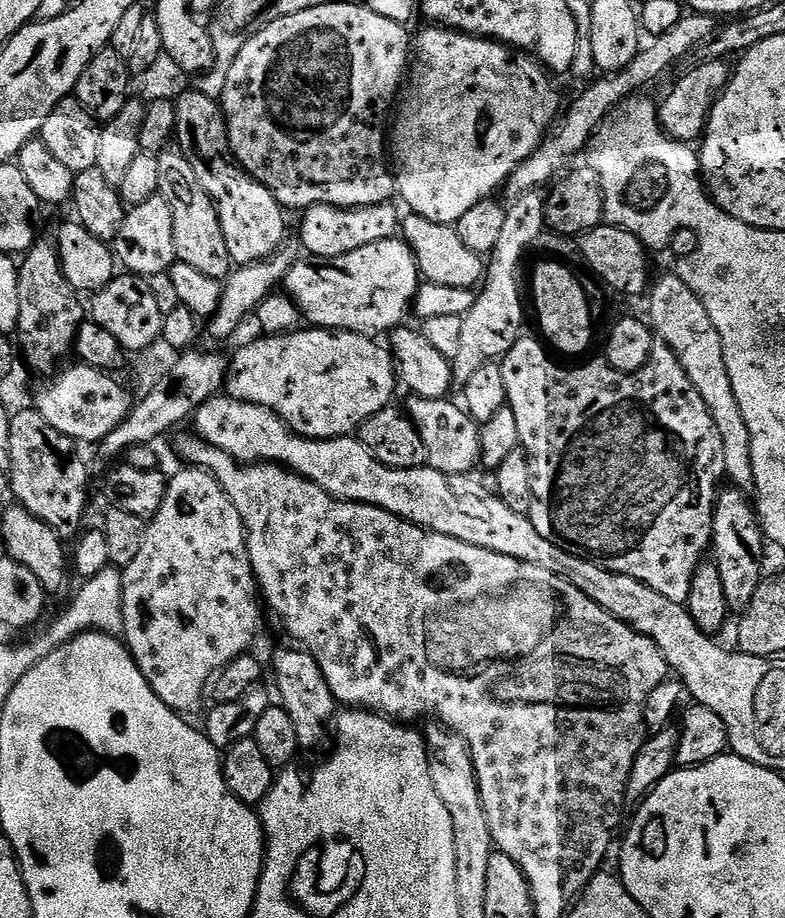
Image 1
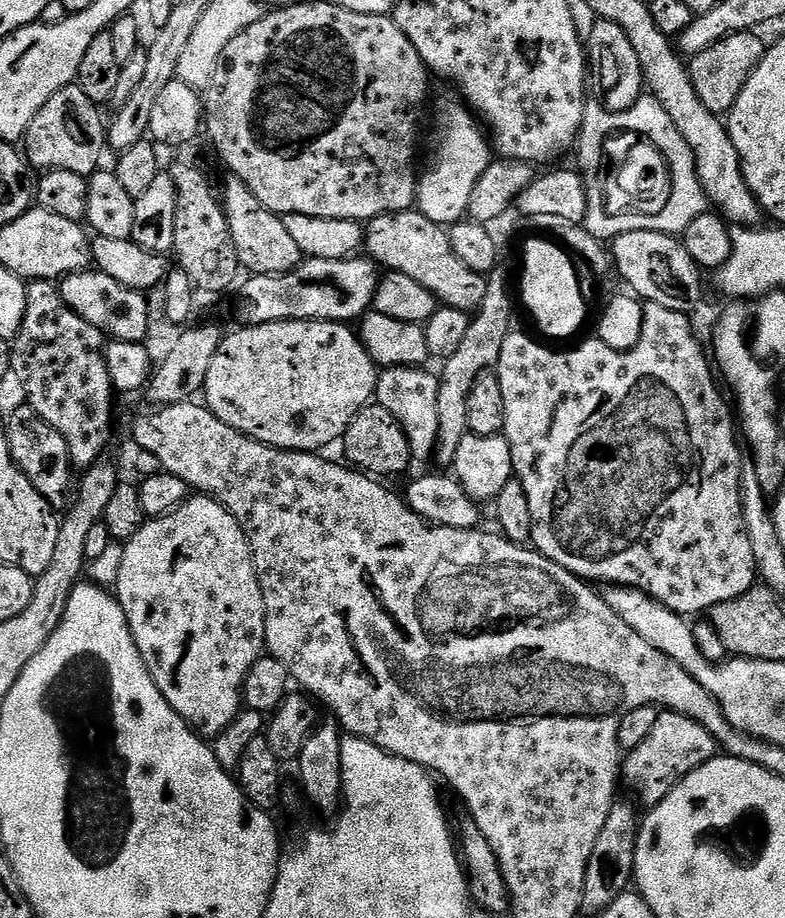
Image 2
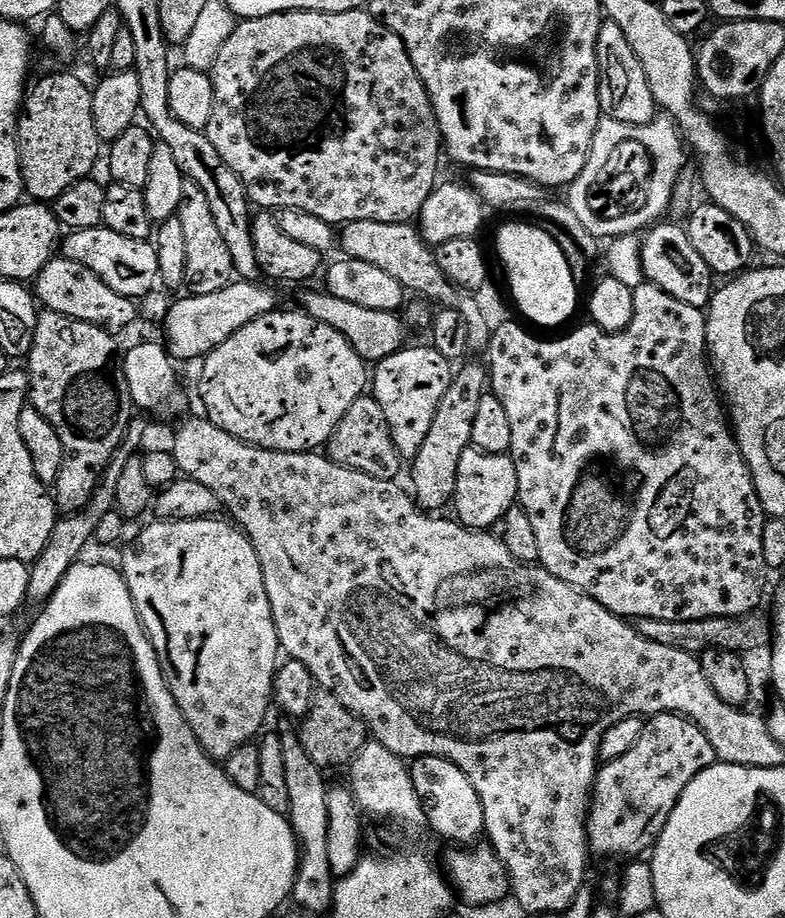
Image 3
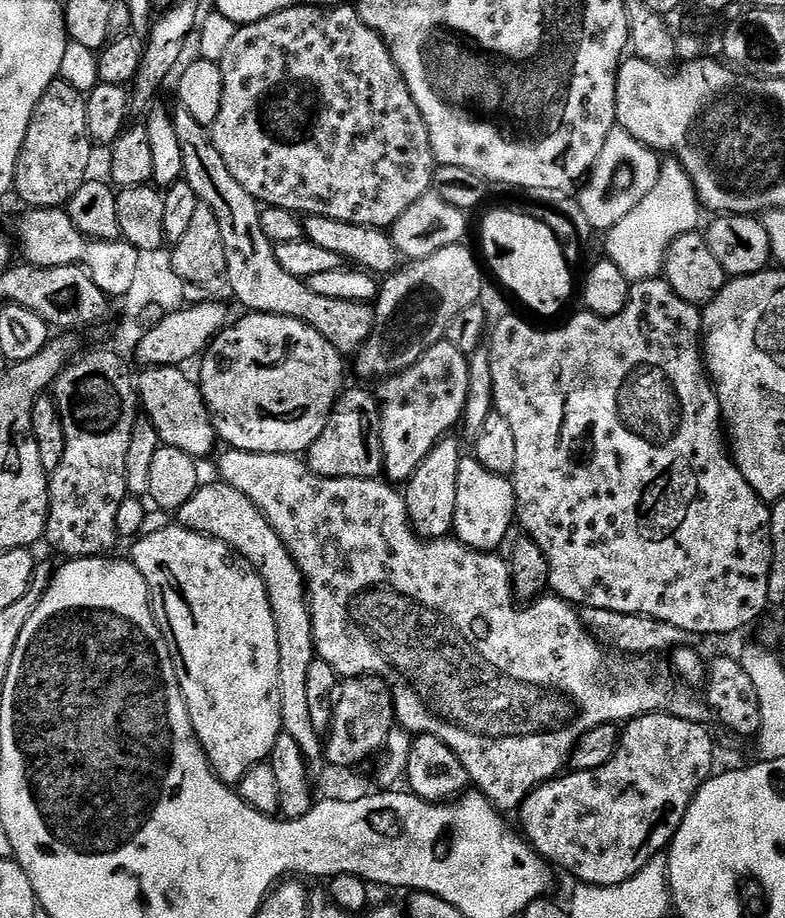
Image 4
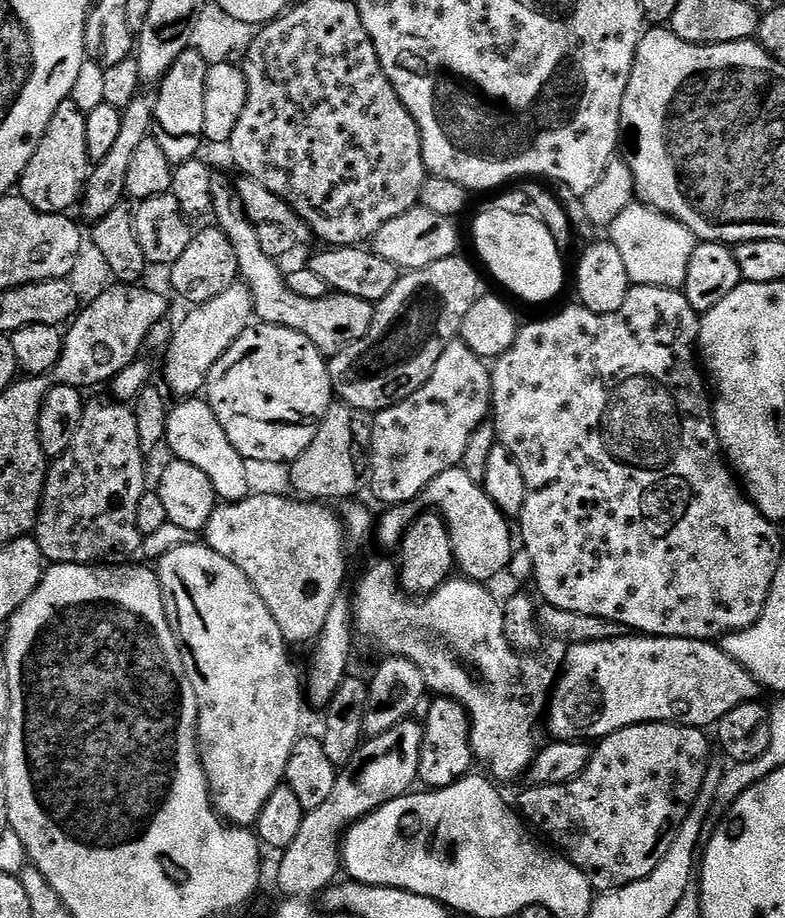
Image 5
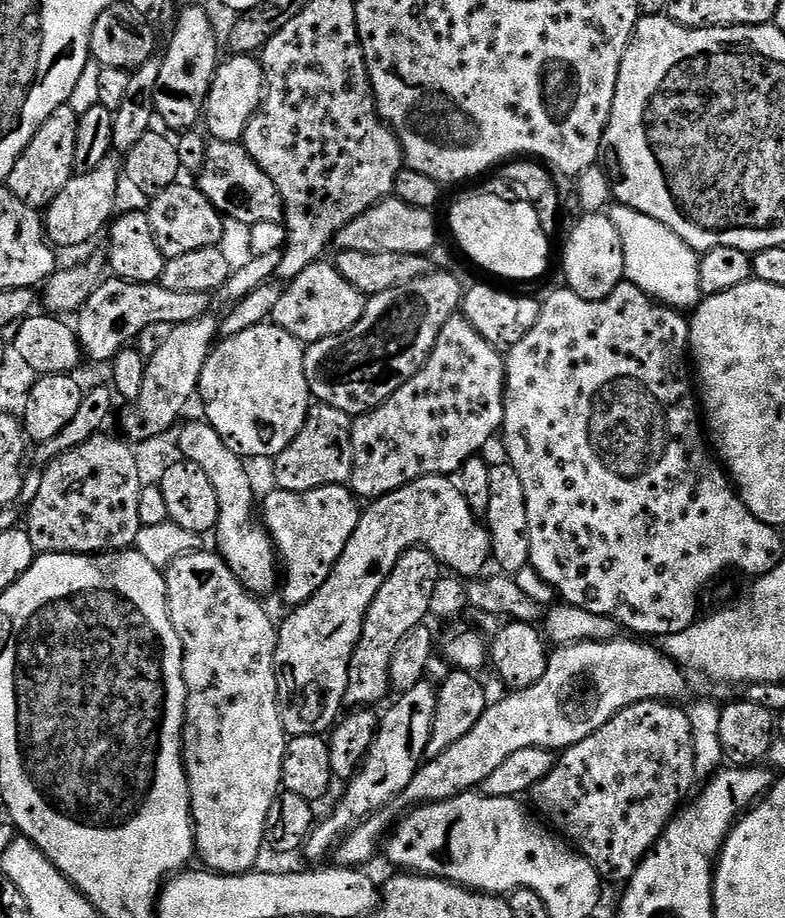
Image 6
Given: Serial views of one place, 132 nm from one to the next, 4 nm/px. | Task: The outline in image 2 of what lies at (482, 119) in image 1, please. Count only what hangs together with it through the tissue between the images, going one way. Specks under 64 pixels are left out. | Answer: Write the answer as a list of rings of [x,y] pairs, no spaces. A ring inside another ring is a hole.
[[[456,100],[442,101],[436,112],[440,141],[436,144],[432,165],[425,172],[423,169],[416,186],[415,207],[430,218],[430,222],[441,226],[451,226],[457,220],[465,219],[474,186],[494,159],[494,149],[481,121],[467,104]]]

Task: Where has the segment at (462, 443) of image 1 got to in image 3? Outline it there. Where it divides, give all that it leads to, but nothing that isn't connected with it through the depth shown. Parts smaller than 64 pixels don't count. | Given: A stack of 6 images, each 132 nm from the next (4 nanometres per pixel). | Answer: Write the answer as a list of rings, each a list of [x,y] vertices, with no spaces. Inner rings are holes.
[[[405,346],[401,352],[390,354],[390,358],[382,358],[375,365],[370,376],[370,395],[382,406],[382,414],[386,414],[390,438],[394,438],[400,457],[411,458],[422,450],[422,442],[426,442],[426,434],[430,434],[434,414],[438,414],[438,406],[442,406],[446,390],[450,390],[453,375],[453,361],[431,346]]]

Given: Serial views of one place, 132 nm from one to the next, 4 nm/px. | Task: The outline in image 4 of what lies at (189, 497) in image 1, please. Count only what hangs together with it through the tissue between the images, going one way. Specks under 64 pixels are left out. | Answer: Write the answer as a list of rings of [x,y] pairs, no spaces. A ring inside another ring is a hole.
[[[171,526],[172,528],[160,528],[157,532],[149,531],[141,535],[135,541],[136,544],[130,553],[132,565],[140,571],[142,578],[148,583],[148,593],[152,596],[152,613],[156,616],[158,626],[164,633],[170,633],[171,643],[174,645],[175,655],[182,671],[179,673],[180,689],[184,691],[186,710],[190,710],[190,722],[194,726],[194,734],[197,742],[208,759],[208,767],[224,784],[229,786],[239,785],[244,775],[254,766],[265,763],[271,757],[278,738],[284,732],[282,722],[282,706],[277,695],[280,687],[280,659],[278,658],[278,630],[274,626],[274,614],[270,606],[270,598],[266,586],[259,574],[253,570],[248,562],[240,557],[228,544],[216,540],[213,536],[203,536],[201,532],[191,532],[188,528]]]

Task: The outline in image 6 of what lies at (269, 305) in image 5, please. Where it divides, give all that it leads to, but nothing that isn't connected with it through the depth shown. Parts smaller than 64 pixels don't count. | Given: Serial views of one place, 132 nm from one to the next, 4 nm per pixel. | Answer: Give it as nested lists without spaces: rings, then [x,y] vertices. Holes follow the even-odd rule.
[[[317,262],[306,266],[298,278],[294,278],[285,287],[282,298],[278,298],[278,306],[274,306],[270,320],[282,330],[286,330],[301,344],[307,346],[322,338],[330,338],[334,334],[342,334],[358,322],[364,313],[366,297],[337,270],[335,263]]]

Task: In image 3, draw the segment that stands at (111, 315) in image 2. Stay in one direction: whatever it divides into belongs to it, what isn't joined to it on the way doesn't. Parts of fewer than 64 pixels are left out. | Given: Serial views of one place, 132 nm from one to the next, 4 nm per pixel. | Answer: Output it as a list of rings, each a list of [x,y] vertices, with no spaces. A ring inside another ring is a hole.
[[[53,258],[34,281],[34,295],[49,312],[57,312],[66,318],[74,318],[82,322],[90,322],[106,332],[119,334],[138,320],[138,304],[133,297],[118,294],[118,290],[110,290],[94,270],[86,270],[86,266],[78,266],[78,262],[70,262],[63,258]]]

